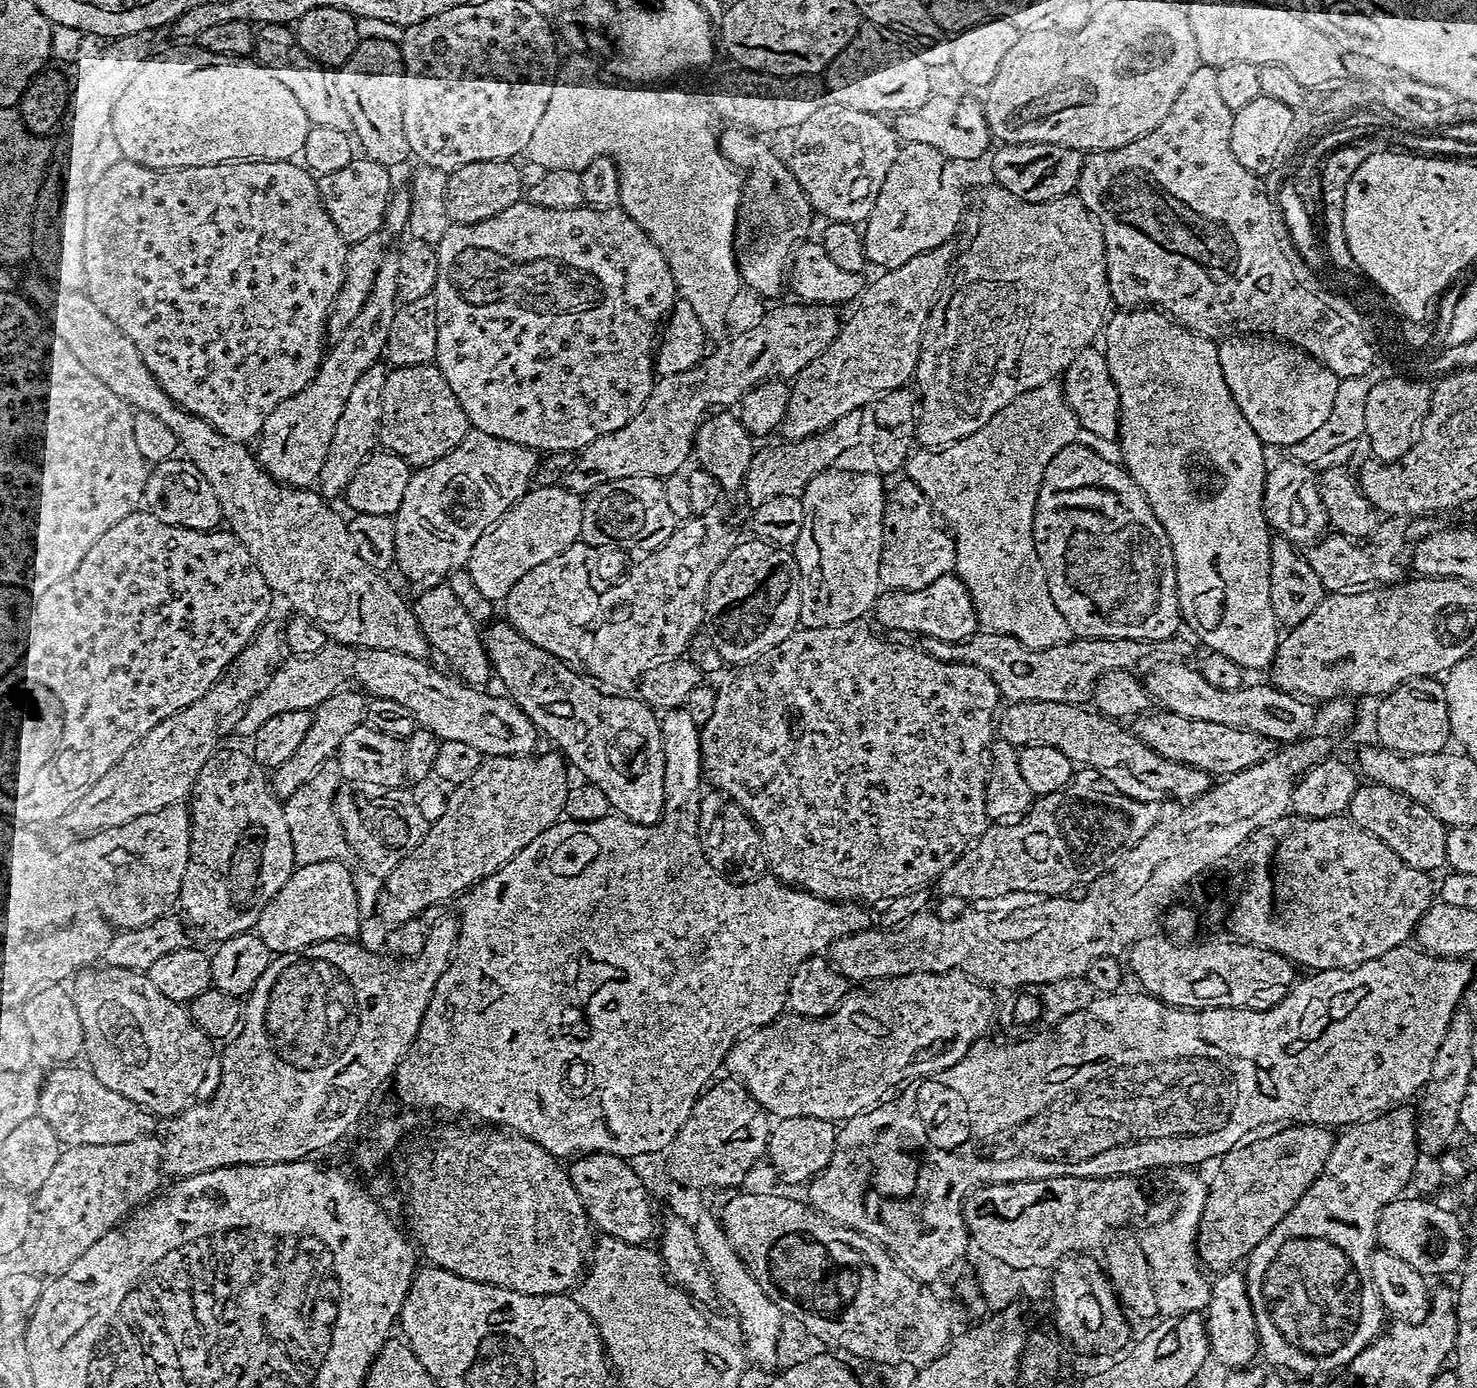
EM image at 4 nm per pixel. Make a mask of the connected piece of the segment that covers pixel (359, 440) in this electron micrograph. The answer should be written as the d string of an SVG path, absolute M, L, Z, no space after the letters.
M377 362L370 366L370 370L366 370L366 374L360 375L358 382L354 382L354 387L350 389L350 398L346 398L346 406L338 417L330 450L326 450L326 462L322 462L318 488L325 497L339 497L358 466L362 466L364 459L377 447L382 418L382 390L386 390L388 374L389 369Z

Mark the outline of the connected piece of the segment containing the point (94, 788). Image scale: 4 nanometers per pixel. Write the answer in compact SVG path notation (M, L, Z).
M265 622L256 631L256 637L238 653L227 673L217 680L216 685L201 700L185 705L144 734L118 763L88 788L78 802L72 804L64 816L67 828L74 831L72 833L91 834L124 825L146 813L156 813L159 809L181 803L191 795L198 771L219 745L220 716L233 711L234 714L253 700L257 692L264 689L272 677L272 669L281 659L282 628L279 623L272 623Z

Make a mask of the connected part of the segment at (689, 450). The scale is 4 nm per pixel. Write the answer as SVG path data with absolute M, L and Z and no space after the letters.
M792 302L796 304L780 304L777 308L769 307L764 317L758 322L758 326L750 326L750 330L735 333L731 338L717 343L716 348L711 349L710 354L695 368L687 368L685 372L675 372L660 376L652 385L650 398L630 418L622 430L614 430L610 434L602 434L590 446L581 448L572 469L565 474L562 480L563 487L569 488L577 494L587 494L593 488L602 486L606 482L614 482L618 478L630 478L631 476L654 476L663 478L681 471L684 463L690 460L694 452L696 442L696 430L700 421L709 415L711 404L716 406L732 406L744 397L756 384L769 378L794 378L804 369L826 346L840 333L841 317L836 317L837 309L831 304L805 304L803 302Z

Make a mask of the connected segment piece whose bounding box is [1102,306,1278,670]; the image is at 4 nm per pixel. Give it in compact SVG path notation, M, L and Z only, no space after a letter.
M1151 306L1120 310L1117 313L1117 316L1115 313L1107 321L1102 333L1102 340L1108 343L1106 355L1110 366L1110 374L1114 378L1114 386L1118 386L1118 398L1120 399L1118 445L1120 444L1120 452L1124 455L1122 464L1132 475L1134 482L1142 490L1142 494L1150 502L1158 522L1162 522L1162 526L1172 543L1174 562L1176 563L1178 602L1180 603L1183 623L1187 627L1188 624L1192 627L1193 634L1205 644L1205 649L1224 654L1244 670L1249 670L1249 668L1267 669L1276 657L1278 625L1274 618L1274 610L1270 606L1270 546L1273 537L1270 535L1270 527L1263 514L1263 490L1266 471L1266 461L1264 462L1265 445L1261 444L1258 434L1254 434L1250 422L1246 422L1242 410L1238 410L1238 406L1226 386L1226 378L1222 378L1222 366L1218 362L1217 341L1207 340L1205 336L1200 336L1196 332L1182 327L1171 316Z

